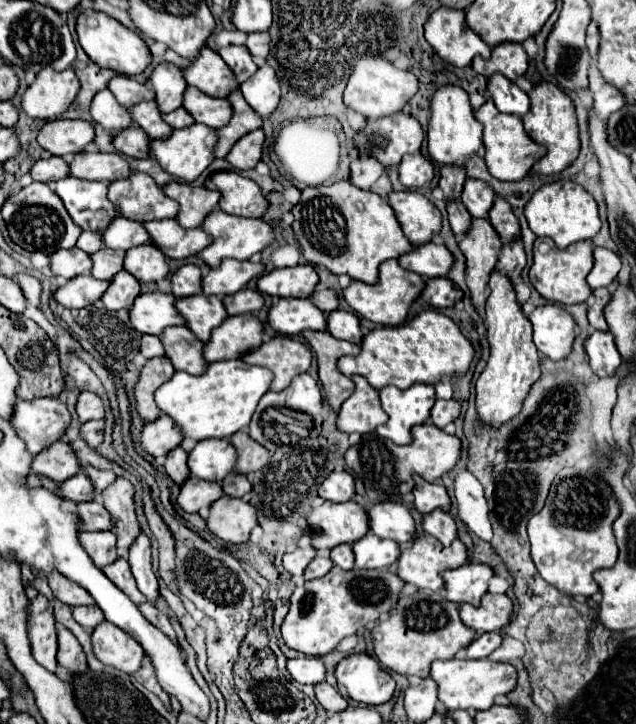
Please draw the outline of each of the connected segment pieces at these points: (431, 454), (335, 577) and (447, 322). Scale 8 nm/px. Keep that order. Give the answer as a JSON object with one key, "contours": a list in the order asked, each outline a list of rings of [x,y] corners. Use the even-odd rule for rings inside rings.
{"contours":[[[[433,424],[413,426],[411,434],[413,434],[413,442],[403,446],[397,446],[391,440],[381,438],[377,434],[365,434],[359,444],[347,448],[345,464],[349,466],[351,474],[363,482],[371,502],[379,502],[379,500],[399,502],[403,494],[411,492],[413,474],[419,474],[427,482],[435,482],[445,472],[449,472],[459,460],[461,440],[457,436],[449,436]]],[[[333,566],[327,576],[311,582],[301,582],[293,596],[289,612],[281,624],[285,644],[307,656],[325,656],[351,634],[357,634],[363,624],[375,622],[383,612],[389,612],[397,602],[403,580],[389,570],[339,570]]],[[[423,310],[401,326],[383,326],[363,336],[361,352],[357,356],[339,358],[337,366],[345,376],[363,376],[367,382],[381,390],[383,386],[397,386],[401,390],[415,382],[435,384],[441,376],[465,374],[473,360],[473,346],[461,334],[459,326],[437,310]]]]}

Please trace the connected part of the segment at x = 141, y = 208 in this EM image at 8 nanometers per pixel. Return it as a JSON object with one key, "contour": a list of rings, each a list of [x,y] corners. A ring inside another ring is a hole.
{"contour":[[[133,172],[125,180],[115,180],[109,184],[109,200],[113,202],[117,216],[147,222],[175,218],[179,204],[163,194],[149,174]]]}

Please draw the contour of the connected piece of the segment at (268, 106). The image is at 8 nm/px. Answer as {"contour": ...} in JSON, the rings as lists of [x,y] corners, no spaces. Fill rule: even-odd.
{"contour":[[[269,64],[261,66],[249,80],[245,80],[239,90],[243,92],[247,104],[261,116],[269,118],[269,114],[277,108],[279,104],[279,80]]]}

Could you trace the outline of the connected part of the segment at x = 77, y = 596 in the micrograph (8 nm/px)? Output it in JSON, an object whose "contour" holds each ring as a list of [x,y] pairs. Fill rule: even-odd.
{"contour":[[[51,572],[47,578],[49,578],[49,588],[63,604],[67,604],[67,606],[91,606],[93,604],[91,594],[85,588],[81,588],[79,584],[65,578],[63,574]]]}

